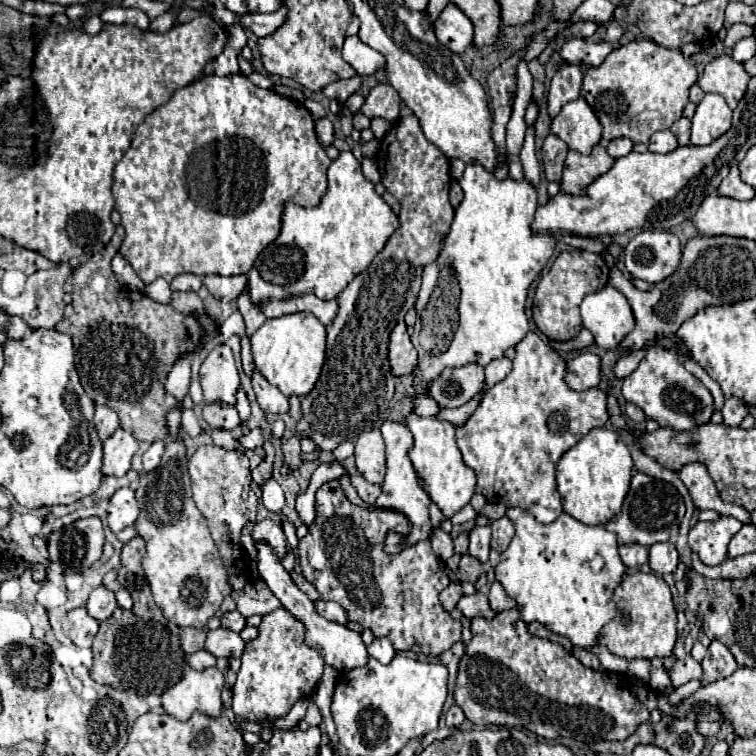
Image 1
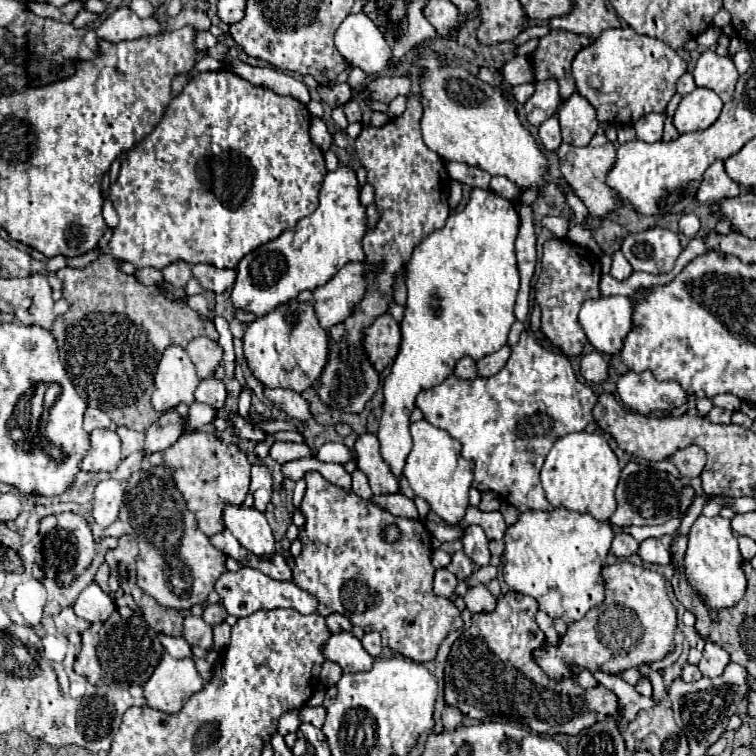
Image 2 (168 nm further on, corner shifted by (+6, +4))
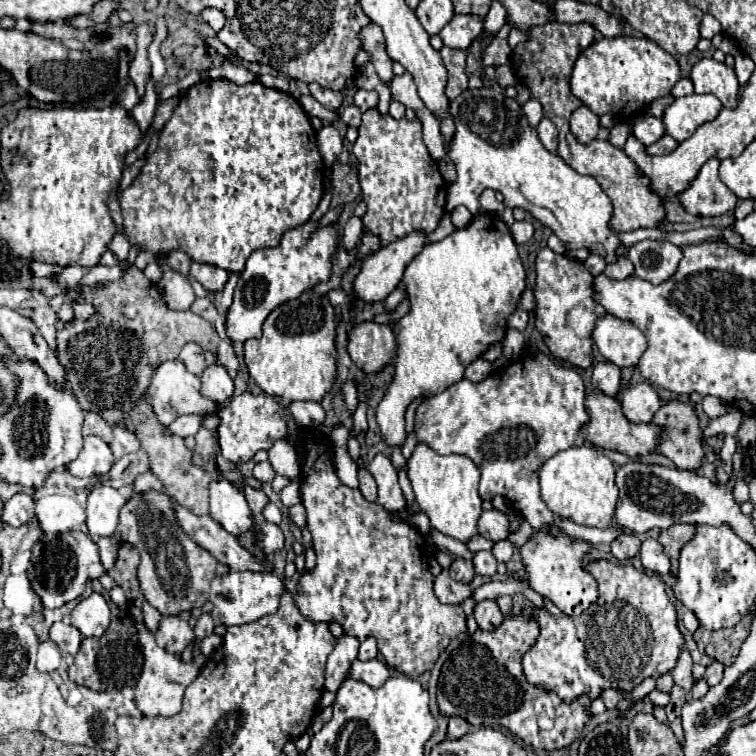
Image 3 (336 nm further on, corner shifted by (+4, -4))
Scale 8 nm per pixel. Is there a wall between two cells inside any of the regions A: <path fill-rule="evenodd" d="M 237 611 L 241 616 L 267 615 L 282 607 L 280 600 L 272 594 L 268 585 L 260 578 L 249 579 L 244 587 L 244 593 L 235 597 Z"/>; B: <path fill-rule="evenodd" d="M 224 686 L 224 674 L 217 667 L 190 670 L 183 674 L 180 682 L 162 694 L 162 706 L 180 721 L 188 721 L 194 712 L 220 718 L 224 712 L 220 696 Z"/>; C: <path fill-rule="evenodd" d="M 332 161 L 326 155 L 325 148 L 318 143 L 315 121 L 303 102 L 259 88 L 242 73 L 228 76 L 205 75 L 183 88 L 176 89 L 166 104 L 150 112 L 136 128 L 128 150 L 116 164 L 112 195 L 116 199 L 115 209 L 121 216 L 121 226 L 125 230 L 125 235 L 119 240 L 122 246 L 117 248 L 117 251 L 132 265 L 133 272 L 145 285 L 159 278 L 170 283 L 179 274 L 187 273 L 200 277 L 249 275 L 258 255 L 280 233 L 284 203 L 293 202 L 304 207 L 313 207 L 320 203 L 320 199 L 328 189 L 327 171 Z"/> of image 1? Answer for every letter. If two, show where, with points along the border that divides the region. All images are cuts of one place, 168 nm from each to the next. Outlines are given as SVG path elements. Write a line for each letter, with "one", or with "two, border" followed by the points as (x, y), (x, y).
A: one
B: one
C: one

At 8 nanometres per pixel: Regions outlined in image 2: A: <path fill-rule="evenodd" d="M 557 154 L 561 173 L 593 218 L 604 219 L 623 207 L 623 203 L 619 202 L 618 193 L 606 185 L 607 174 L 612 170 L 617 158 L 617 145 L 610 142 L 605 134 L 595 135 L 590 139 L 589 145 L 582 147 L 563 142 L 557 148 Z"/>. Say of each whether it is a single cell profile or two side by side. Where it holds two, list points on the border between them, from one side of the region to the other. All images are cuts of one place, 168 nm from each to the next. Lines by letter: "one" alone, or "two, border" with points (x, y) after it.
A: one

